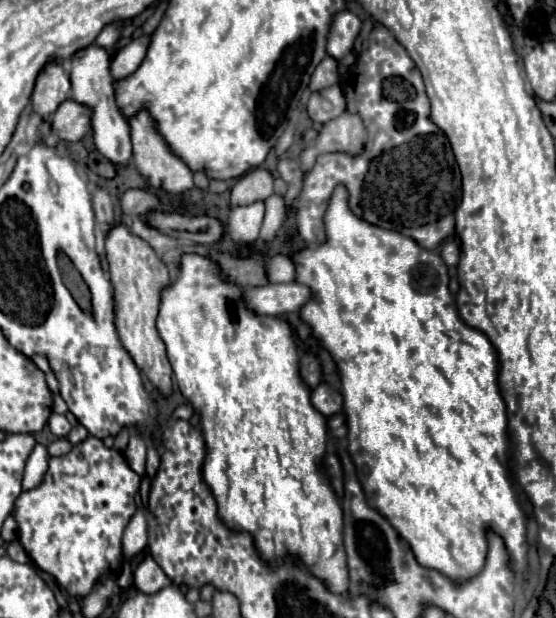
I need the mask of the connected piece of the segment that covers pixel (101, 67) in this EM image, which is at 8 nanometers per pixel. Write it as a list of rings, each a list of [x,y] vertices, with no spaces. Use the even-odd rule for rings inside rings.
[[[90,45],[78,51],[72,57],[70,83],[72,83],[70,99],[74,99],[76,103],[86,103],[86,107],[90,107],[90,127],[92,127],[92,137],[94,137],[94,145],[98,153],[114,165],[128,167],[132,159],[130,125],[114,101],[114,79],[110,75],[110,53],[96,45]]]

